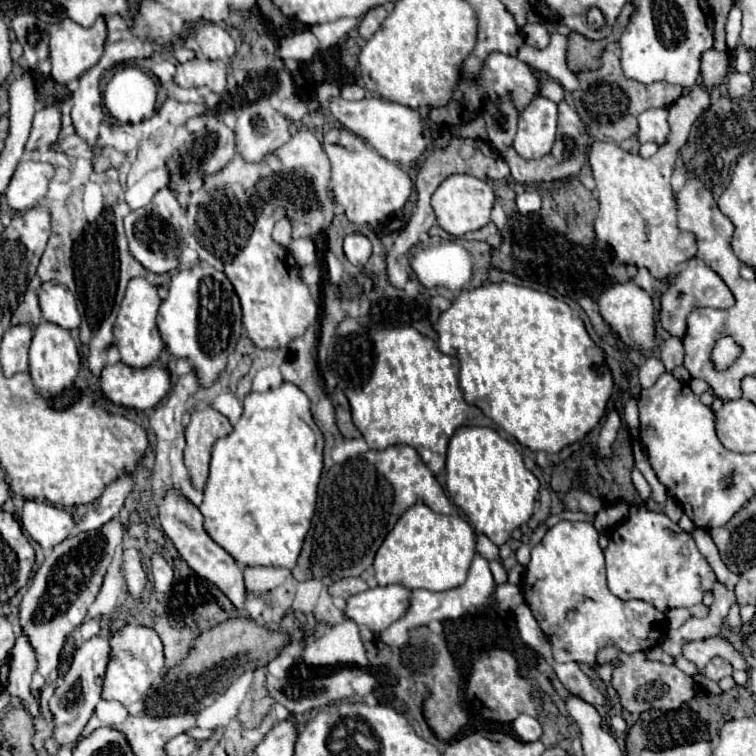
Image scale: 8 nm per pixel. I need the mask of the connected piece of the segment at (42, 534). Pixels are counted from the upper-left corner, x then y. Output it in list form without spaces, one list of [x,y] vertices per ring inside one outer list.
[[[25,500],[21,510],[21,524],[29,536],[41,544],[41,548],[55,548],[75,528],[73,516],[63,508],[35,500]]]

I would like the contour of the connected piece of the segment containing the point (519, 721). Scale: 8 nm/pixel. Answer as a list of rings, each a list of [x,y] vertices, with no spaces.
[[[519,714],[519,716],[511,722],[511,726],[513,726],[515,734],[517,734],[523,742],[535,742],[535,740],[539,740],[539,736],[543,734],[541,724],[539,724],[533,716],[529,716],[529,714]]]

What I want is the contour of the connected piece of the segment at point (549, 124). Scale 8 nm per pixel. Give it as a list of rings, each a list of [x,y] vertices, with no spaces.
[[[535,96],[519,114],[513,148],[524,159],[541,158],[551,152],[557,130],[557,104],[549,98]]]

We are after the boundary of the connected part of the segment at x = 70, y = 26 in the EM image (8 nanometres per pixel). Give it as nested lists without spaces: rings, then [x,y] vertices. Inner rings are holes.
[[[99,18],[91,28],[83,28],[73,20],[61,20],[51,25],[49,27],[49,58],[53,64],[51,68],[53,80],[59,84],[67,84],[83,76],[89,68],[93,68],[103,56],[105,38],[107,38],[107,26],[103,18]]]

